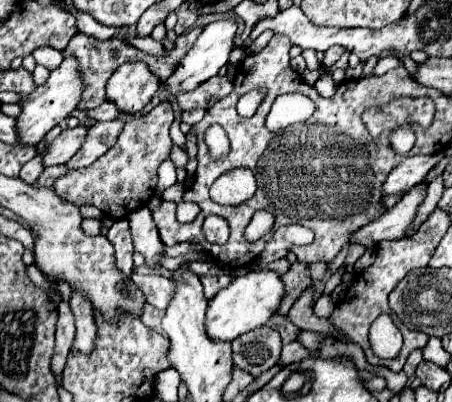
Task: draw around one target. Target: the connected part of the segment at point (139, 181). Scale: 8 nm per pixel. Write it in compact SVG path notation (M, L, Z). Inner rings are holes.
M160 101L150 113L126 121L116 145L90 167L74 169L60 177L54 183L56 193L68 197L68 201L76 205L94 205L110 219L124 219L128 213L148 205L156 191L158 167L168 161L172 153L172 139L168 133L172 121L174 109L170 101Z

